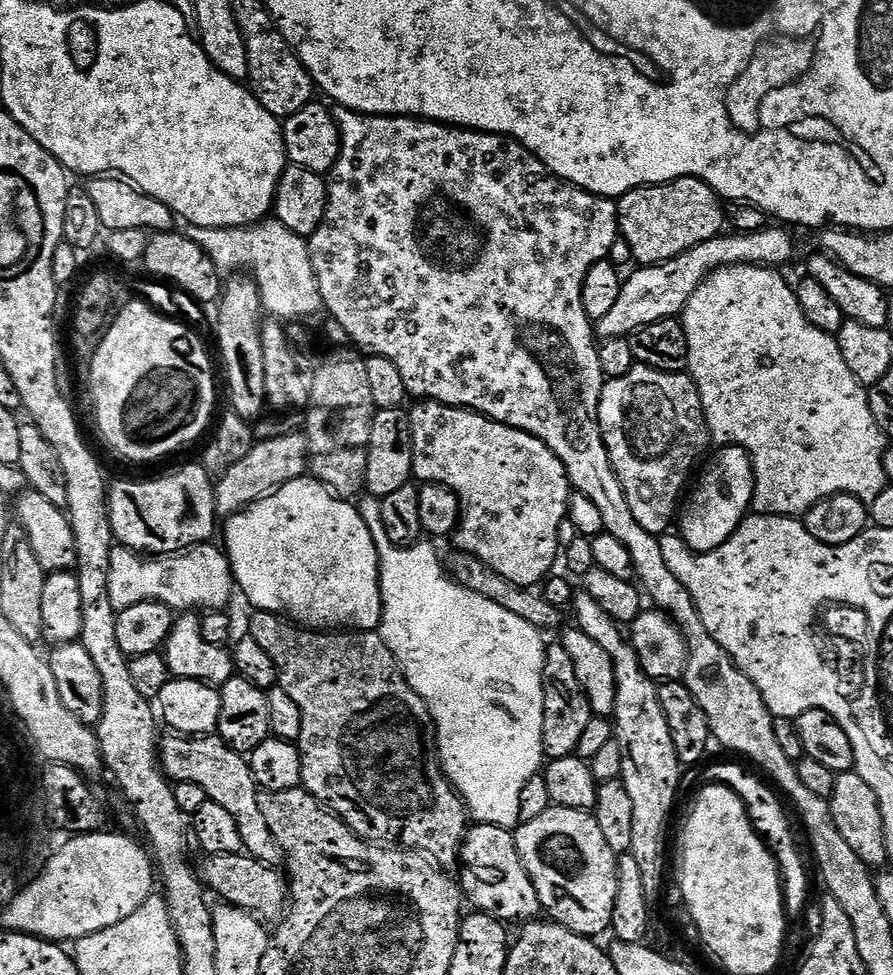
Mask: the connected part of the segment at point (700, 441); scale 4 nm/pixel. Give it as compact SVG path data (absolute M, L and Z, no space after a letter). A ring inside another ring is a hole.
M637 366L622 378L608 380L600 399L600 433L604 436L608 460L616 472L638 526L642 526L642 530L651 536L659 537L660 532L666 531L671 524L673 527L681 503L680 491L683 490L696 459L710 445L702 398L692 377L684 372L659 372L653 368Z

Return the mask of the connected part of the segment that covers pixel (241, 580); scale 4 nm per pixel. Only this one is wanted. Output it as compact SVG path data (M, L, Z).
M301 478L298 480L291 480L288 484L283 484L280 488L276 489L274 492L268 493L268 495L262 497L260 500L255 500L254 503L249 508L243 508L240 512L235 512L232 516L227 517L225 526L222 528L222 536L224 532L224 541L222 541L222 547L225 552L228 553L228 560L232 564L232 579L234 581L235 587L240 588L244 591L244 596L253 605L253 609L262 612L274 612L277 616L281 618L287 618L291 623L309 630L352 630L355 629L357 632L375 632L379 629L380 619L382 618L382 610L384 609L384 603L382 602L382 594L380 593L380 555L376 549L376 543L372 537L372 531L370 526L366 526L366 522L362 518L359 507L355 503L349 502L347 499L341 498L337 493L333 492L331 488L326 484L321 484L319 480L315 478Z

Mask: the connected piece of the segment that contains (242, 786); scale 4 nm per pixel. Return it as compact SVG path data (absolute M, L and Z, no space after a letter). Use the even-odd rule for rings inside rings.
M168 734L158 744L158 764L169 781L181 784L194 782L197 788L206 790L209 800L225 807L234 816L238 834L242 837L245 853L269 866L285 863L286 853L278 846L270 833L266 818L260 808L260 788L253 778L251 763L234 751L218 734L202 737Z

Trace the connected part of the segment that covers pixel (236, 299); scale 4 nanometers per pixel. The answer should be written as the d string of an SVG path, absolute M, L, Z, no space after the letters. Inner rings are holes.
M246 274L229 277L218 301L216 332L228 376L231 409L244 420L253 421L267 407L265 390L265 352L261 344L263 304L257 284ZM229 280L229 281L228 281Z

